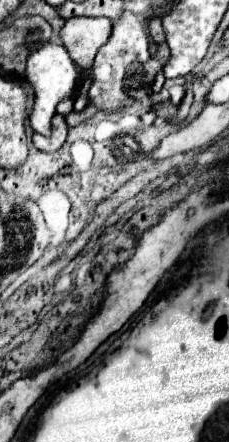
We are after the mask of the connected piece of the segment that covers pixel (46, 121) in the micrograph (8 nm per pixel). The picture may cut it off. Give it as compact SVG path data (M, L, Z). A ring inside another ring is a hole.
M43 44L43 48L35 50L29 60L27 60L27 82L33 86L35 90L35 104L33 110L29 114L29 124L37 134L49 136L51 134L51 118L55 116L55 108L61 100L71 98L77 90L77 82L79 82L79 68L75 64L75 60L71 60L71 54L67 52L67 48L63 44Z

